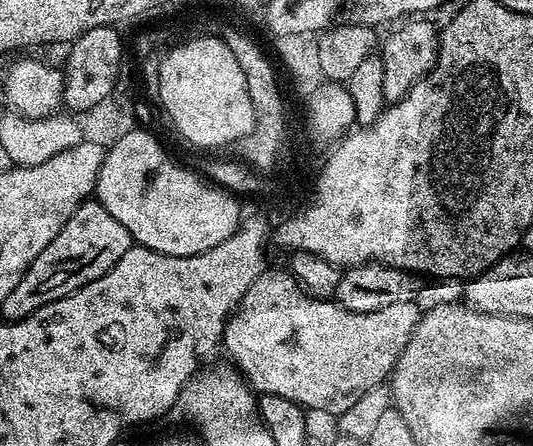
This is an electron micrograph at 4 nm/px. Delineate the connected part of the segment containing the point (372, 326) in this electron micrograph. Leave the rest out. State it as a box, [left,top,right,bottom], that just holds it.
[221,270,420,416]

